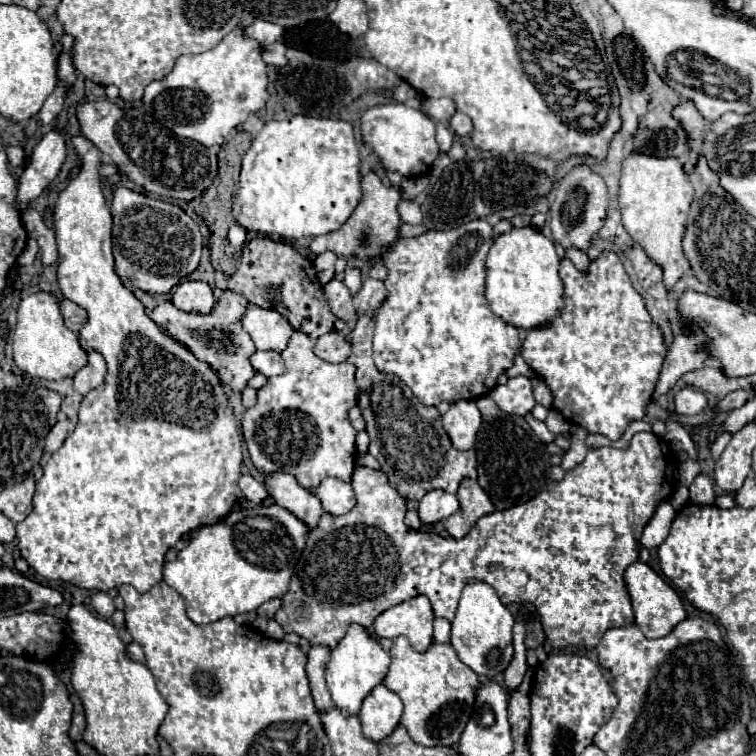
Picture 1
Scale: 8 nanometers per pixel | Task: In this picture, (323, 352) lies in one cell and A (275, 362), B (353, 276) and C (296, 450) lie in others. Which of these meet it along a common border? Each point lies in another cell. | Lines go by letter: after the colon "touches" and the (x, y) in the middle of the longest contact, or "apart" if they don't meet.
A: apart
B: apart
C: touches (324, 359)

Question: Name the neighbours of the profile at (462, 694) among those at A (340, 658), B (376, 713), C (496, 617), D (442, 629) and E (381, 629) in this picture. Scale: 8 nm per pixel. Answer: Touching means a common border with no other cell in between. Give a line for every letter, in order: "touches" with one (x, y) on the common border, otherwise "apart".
A: touches (388, 667)
B: touches (399, 699)
C: touches (463, 661)
D: touches (441, 643)
E: touches (411, 644)

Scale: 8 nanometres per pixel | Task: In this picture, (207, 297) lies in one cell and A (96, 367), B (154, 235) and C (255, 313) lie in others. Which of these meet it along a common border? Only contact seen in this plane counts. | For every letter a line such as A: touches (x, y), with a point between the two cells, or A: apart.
A: apart
B: touches (178, 283)
C: apart

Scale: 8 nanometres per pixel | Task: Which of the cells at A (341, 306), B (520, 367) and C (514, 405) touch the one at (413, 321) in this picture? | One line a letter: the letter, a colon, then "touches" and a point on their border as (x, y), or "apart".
A: apart
B: touches (511, 366)
C: touches (493, 387)

